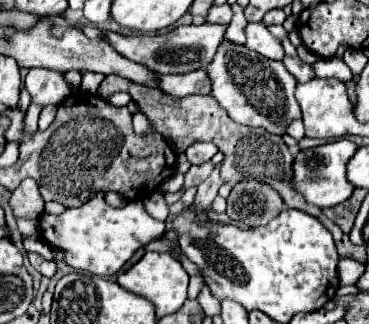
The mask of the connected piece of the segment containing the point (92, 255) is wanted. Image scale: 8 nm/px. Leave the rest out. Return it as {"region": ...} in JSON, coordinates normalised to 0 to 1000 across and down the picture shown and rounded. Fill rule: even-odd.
{"region":[[[257,596],[230,633],[176,645],[165,664],[117,657],[106,707],[117,744],[176,775],[182,818],[268,855],[301,855],[350,806],[350,793],[377,762],[409,744],[431,744],[447,719],[447,688],[415,676],[388,645],[388,633],[339,633],[328,645],[306,645],[279,620],[274,596]]]}

